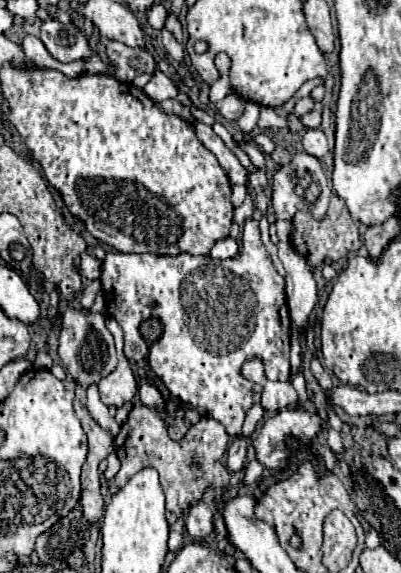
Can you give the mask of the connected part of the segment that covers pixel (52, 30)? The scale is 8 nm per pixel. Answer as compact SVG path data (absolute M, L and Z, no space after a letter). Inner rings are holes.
M48 16L40 26L40 40L44 42L46 50L60 62L72 62L84 58L86 60L84 72L92 74L108 72L108 66L88 46L84 32L74 22L62 24L56 18Z

